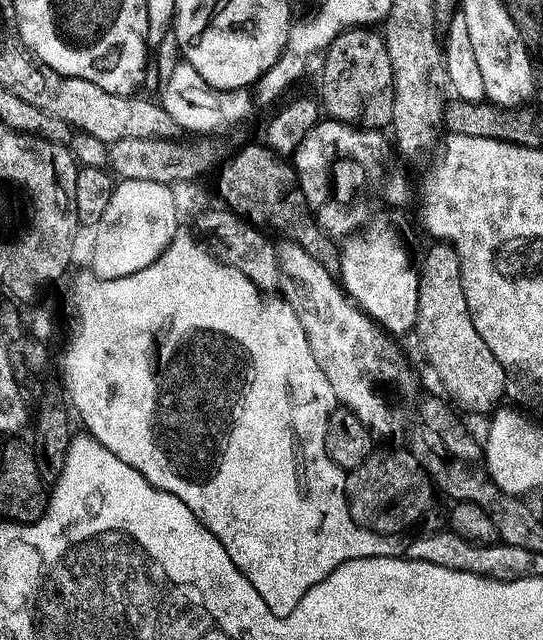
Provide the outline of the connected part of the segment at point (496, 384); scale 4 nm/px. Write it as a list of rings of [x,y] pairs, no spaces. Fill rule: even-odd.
[[[447,242],[433,244],[436,245],[429,250],[424,268],[419,271],[420,309],[415,331],[420,334],[420,344],[445,390],[468,412],[495,413],[508,391],[508,375],[490,346],[482,342],[482,334],[474,330],[456,249]]]

